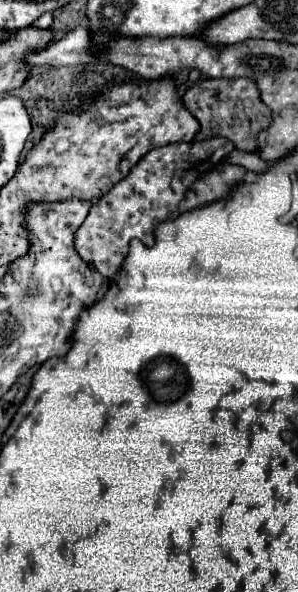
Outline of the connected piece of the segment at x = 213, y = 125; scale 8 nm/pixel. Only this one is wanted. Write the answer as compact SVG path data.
M249 78L201 80L187 88L187 92L183 94L183 104L201 124L195 140L221 136L233 142L233 146L243 152L255 152L257 132L271 124L271 110L259 104L259 92L255 88L255 82L251 82Z

